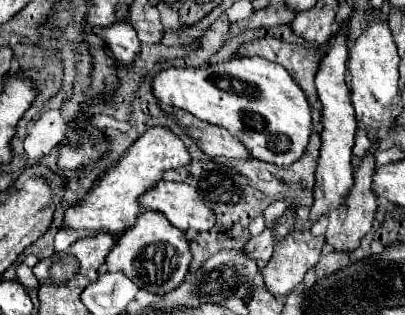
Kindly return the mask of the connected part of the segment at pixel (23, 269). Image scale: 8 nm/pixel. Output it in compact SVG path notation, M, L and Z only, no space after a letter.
M25 256L23 262L21 262L19 268L17 268L17 278L19 278L19 282L21 282L27 290L41 286L39 280L37 280L37 276L33 274L33 268L37 266L37 262L39 262L37 256Z

